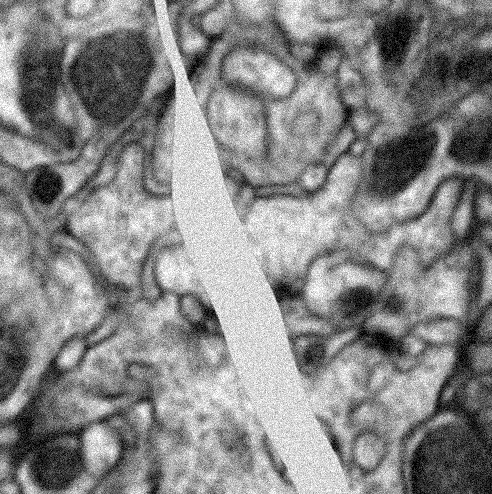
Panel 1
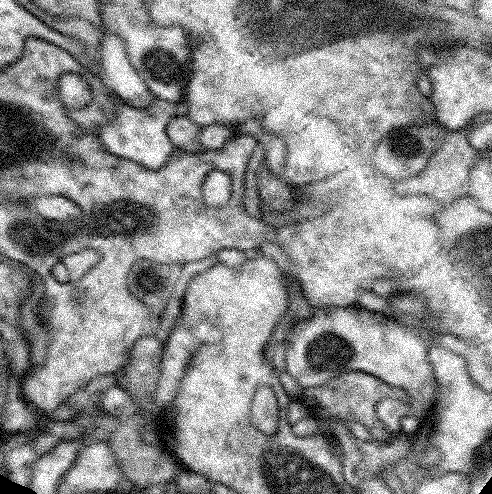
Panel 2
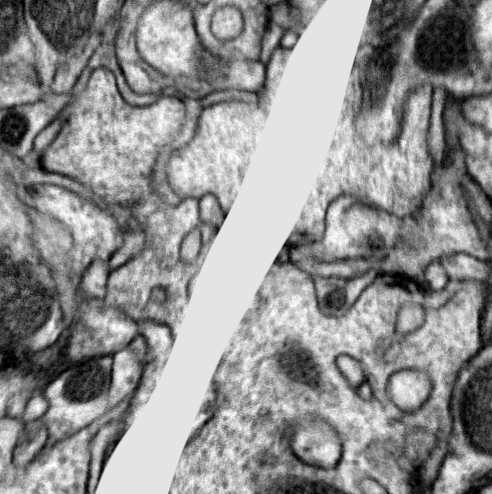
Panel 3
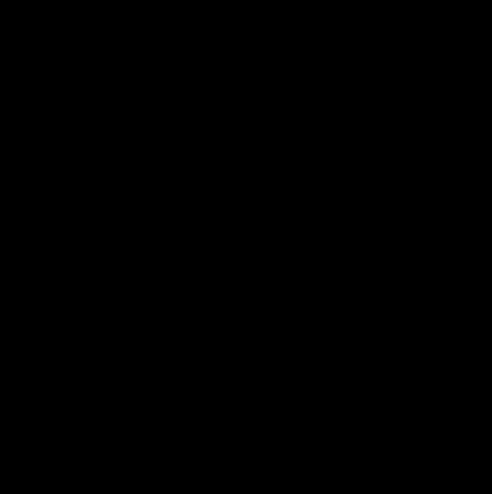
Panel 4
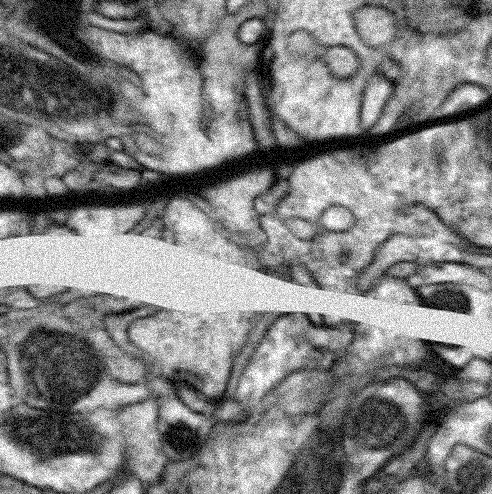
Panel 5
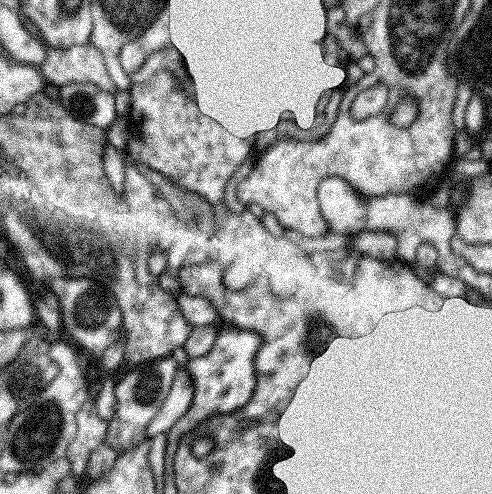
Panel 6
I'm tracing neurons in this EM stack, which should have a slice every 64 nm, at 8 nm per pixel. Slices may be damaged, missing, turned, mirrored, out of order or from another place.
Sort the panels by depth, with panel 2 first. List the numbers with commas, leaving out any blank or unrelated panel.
2, 6, 5, 3, 1

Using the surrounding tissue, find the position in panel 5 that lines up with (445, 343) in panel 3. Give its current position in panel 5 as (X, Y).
(318, 3)

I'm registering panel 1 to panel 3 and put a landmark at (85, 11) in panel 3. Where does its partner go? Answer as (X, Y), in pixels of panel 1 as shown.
(133, 81)

